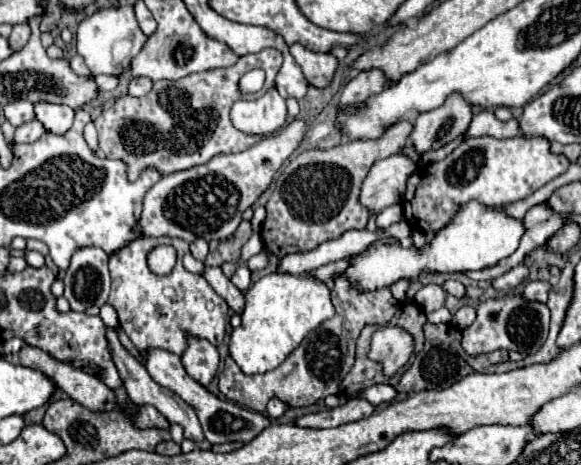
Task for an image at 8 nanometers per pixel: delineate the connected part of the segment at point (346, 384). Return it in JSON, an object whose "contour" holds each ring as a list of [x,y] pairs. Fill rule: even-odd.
{"contour":[[[368,325],[368,327],[362,329],[360,337],[356,340],[355,363],[352,365],[350,373],[348,373],[348,375],[342,379],[342,383],[340,383],[340,391],[342,391],[346,397],[356,397],[360,391],[368,389],[370,385],[376,385],[376,383],[390,383],[392,387],[396,387],[396,383],[398,383],[398,379],[400,379],[400,373],[396,373],[394,377],[386,379],[386,377],[382,375],[380,363],[368,359],[370,337],[372,337],[374,331],[376,331],[376,325]]]}

